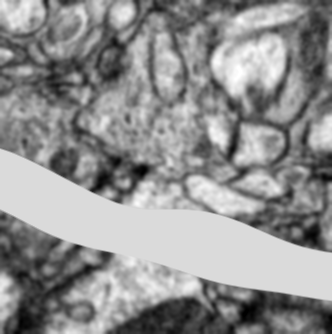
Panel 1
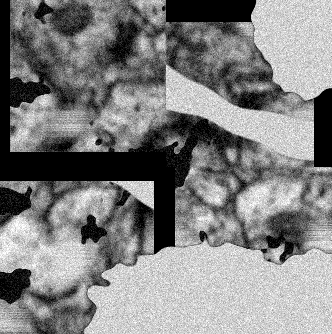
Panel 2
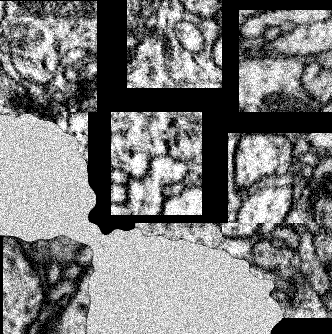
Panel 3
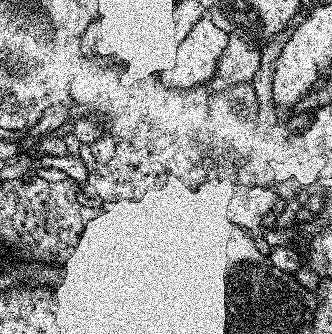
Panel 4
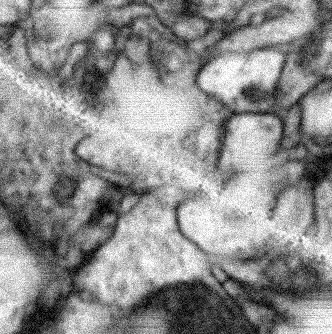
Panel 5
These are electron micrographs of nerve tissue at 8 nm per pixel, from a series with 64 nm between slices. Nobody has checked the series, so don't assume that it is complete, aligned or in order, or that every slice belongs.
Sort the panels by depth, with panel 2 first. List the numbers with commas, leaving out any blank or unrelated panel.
2, 3, 5, 1, 4

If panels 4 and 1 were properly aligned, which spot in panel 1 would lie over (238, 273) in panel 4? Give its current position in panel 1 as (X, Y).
(180, 306)

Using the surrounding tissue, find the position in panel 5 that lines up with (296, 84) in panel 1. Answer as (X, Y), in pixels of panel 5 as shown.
(293, 80)

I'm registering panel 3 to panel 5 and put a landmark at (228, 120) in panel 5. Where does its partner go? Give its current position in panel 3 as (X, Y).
(242, 140)

